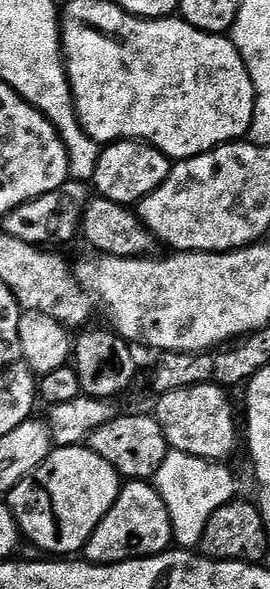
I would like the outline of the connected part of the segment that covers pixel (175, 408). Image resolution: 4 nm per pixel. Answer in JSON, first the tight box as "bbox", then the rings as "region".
{"bbox":[155,383,239,463],"region":[[[210,383],[183,387],[179,391],[162,393],[156,398],[155,416],[170,450],[195,455],[204,461],[221,463],[229,459],[225,457],[232,455],[237,437],[239,441],[239,423],[233,419],[225,393],[222,386]]]}

